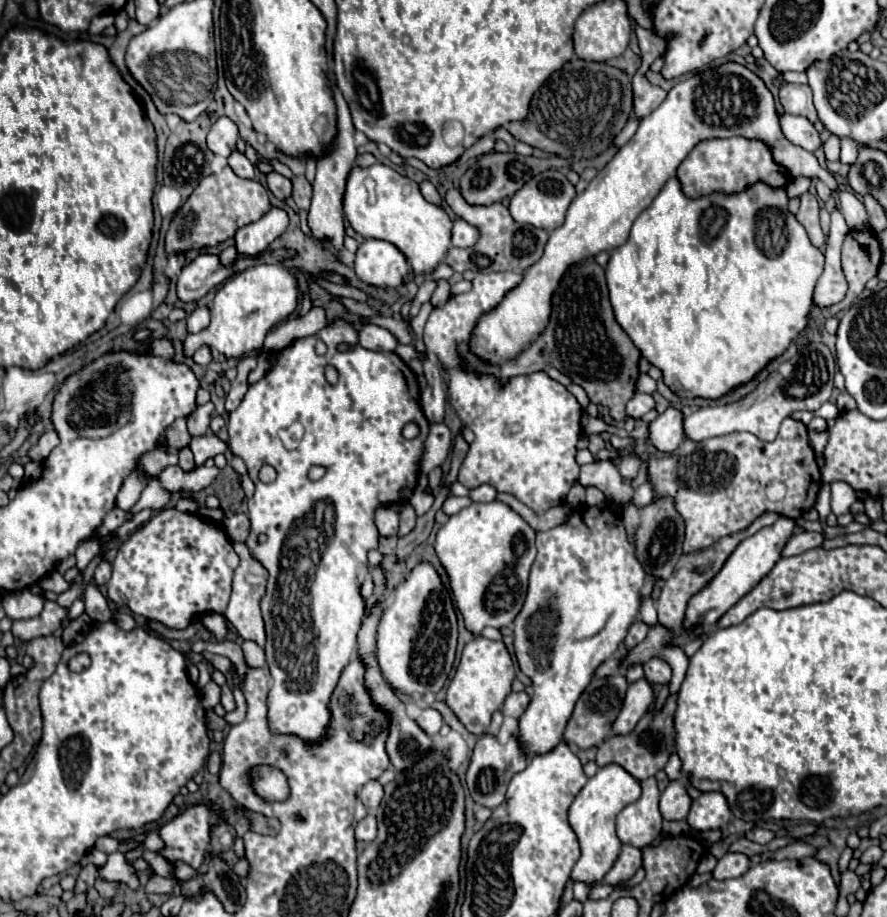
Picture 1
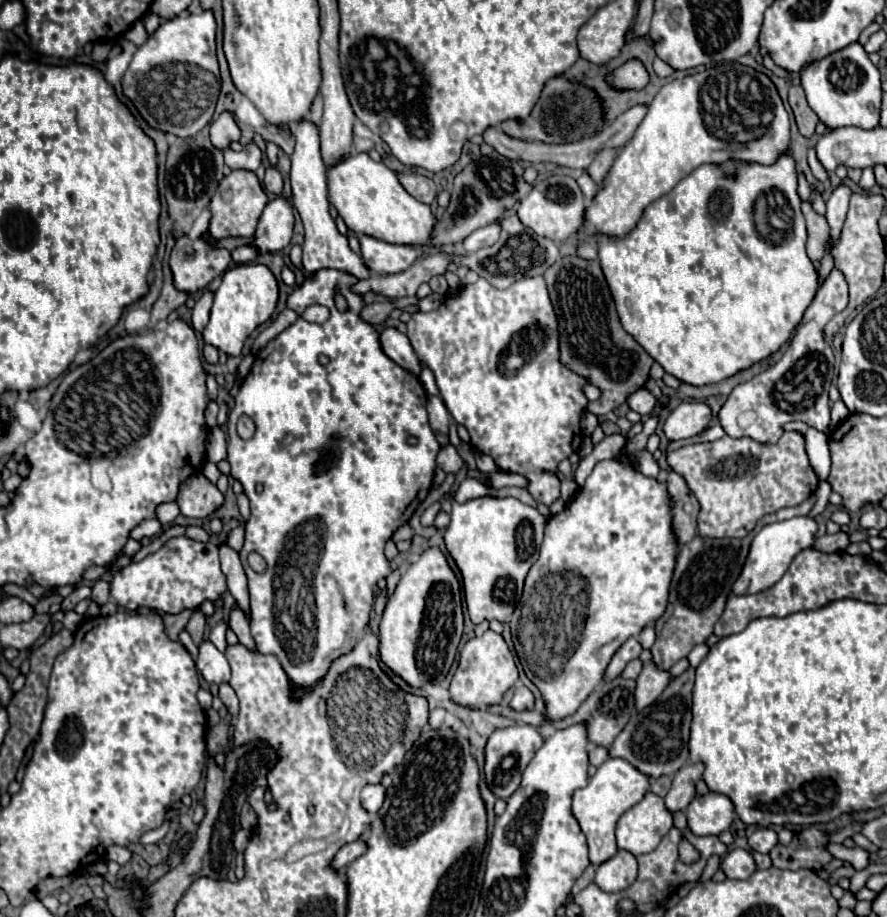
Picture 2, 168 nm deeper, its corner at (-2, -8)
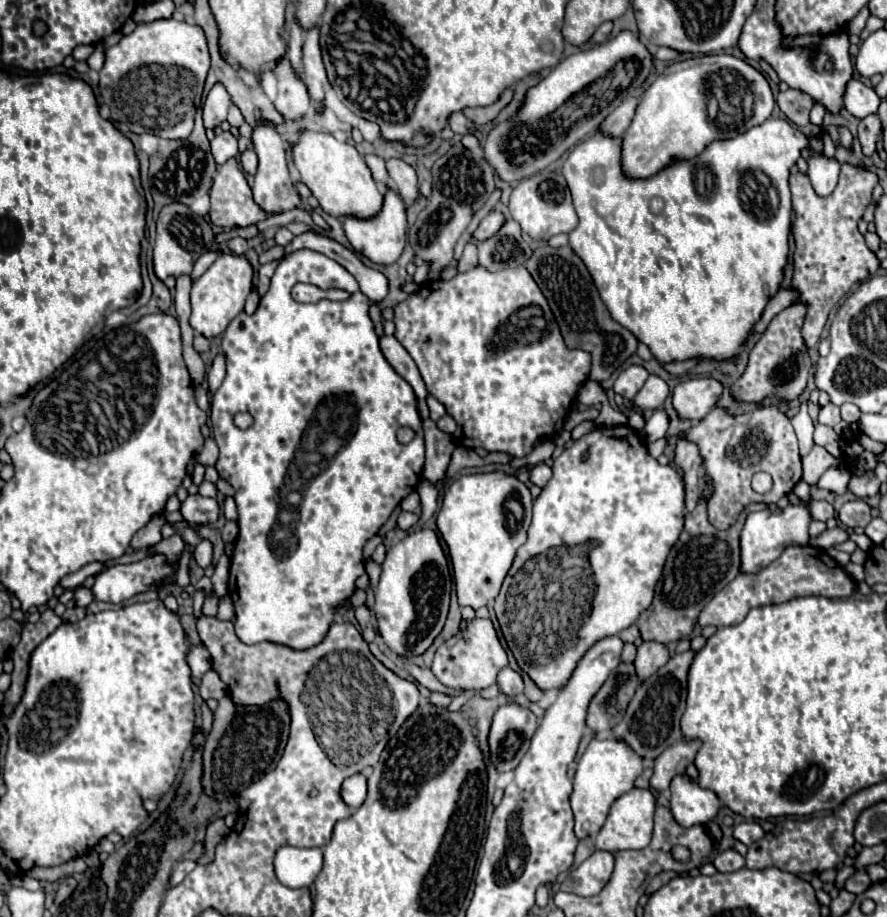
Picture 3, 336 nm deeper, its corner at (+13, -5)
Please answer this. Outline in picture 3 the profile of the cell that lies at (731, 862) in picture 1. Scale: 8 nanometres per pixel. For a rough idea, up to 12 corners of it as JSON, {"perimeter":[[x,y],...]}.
{"perimeter":[[724,850],[712,860],[718,872],[744,868],[736,850]]}

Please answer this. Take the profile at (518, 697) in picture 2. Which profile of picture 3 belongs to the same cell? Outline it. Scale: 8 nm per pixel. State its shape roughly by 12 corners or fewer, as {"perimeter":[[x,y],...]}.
{"perimeter":[[510,666],[498,674],[500,692],[516,698],[524,690],[522,676]]}

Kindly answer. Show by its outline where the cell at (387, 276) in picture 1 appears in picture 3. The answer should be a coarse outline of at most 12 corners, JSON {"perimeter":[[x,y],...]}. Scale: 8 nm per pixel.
{"perimeter":[[384,192],[376,218],[344,218],[352,248],[394,264],[406,246],[404,202]]}

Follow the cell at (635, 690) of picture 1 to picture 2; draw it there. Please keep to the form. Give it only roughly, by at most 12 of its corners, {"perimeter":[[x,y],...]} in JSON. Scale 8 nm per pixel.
{"perimeter":[[653,661],[637,677],[637,709],[651,705],[669,685],[671,673]]}

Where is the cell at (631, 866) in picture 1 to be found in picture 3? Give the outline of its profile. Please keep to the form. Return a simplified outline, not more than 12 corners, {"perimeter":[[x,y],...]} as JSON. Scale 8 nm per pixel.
{"perimeter":[[596,850],[560,890],[594,896],[614,870],[612,852]]}

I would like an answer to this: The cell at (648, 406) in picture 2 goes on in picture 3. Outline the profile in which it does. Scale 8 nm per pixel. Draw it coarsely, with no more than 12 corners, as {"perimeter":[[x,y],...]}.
{"perimeter":[[630,366],[614,382],[614,392],[632,400],[648,378],[642,366]]}

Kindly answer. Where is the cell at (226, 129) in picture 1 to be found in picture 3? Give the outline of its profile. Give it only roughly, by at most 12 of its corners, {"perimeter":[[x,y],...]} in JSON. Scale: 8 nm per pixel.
{"perimeter":[[216,84],[202,108],[204,128],[226,120],[230,96]]}

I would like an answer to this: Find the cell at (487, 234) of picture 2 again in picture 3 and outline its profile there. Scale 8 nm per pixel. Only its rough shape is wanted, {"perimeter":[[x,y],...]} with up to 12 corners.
{"perimeter":[[492,212],[478,224],[472,240],[482,242],[504,224],[504,214]]}

